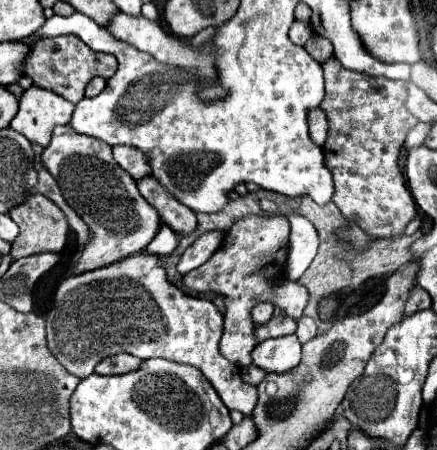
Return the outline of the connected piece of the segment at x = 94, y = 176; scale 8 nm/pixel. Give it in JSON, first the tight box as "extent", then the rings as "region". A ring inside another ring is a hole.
{"extent":[42,126,158,274],"region":[[[56,126],[52,142],[42,152],[42,162],[56,178],[58,186],[62,186],[66,202],[90,228],[90,240],[84,246],[82,256],[70,268],[72,274],[90,272],[118,262],[122,256],[140,252],[158,234],[158,212],[140,196],[136,180],[116,164],[108,144],[76,134],[70,126]]]}

